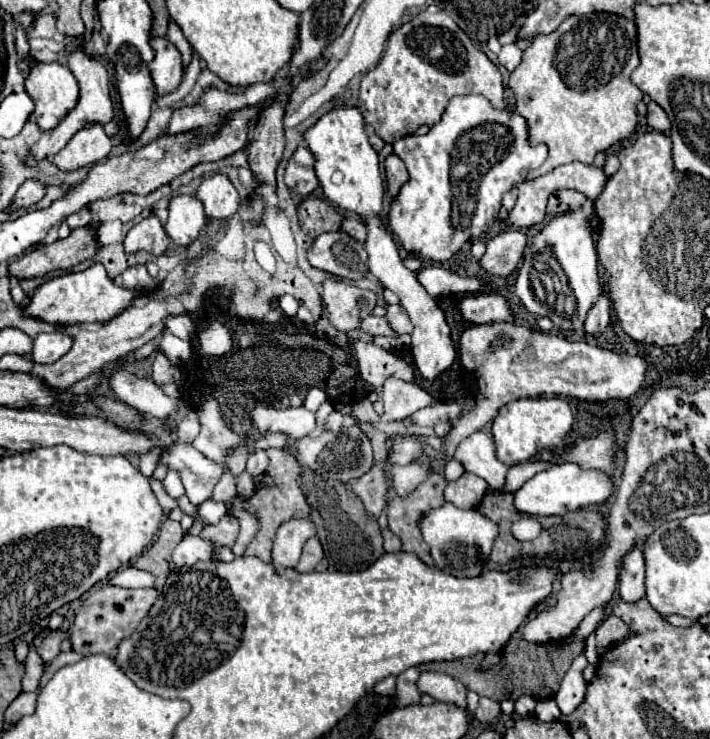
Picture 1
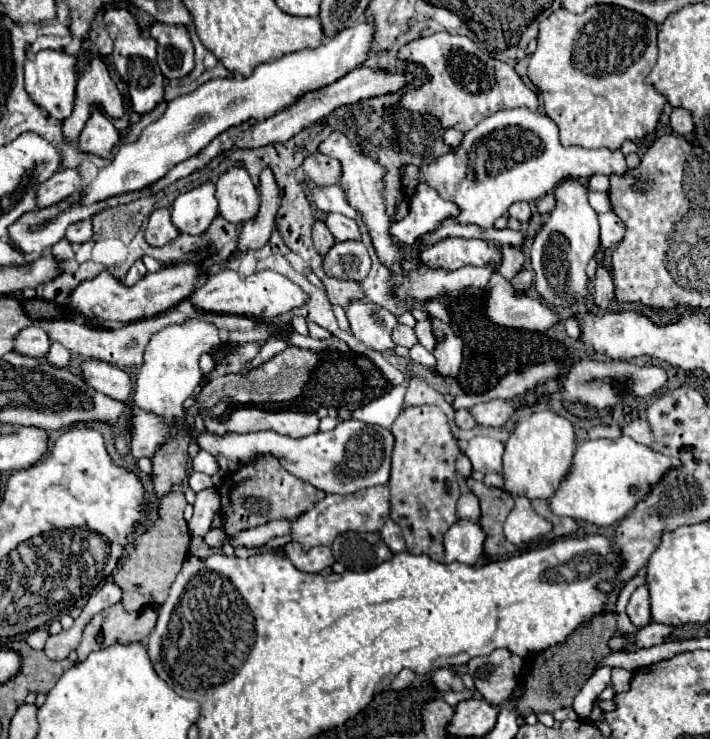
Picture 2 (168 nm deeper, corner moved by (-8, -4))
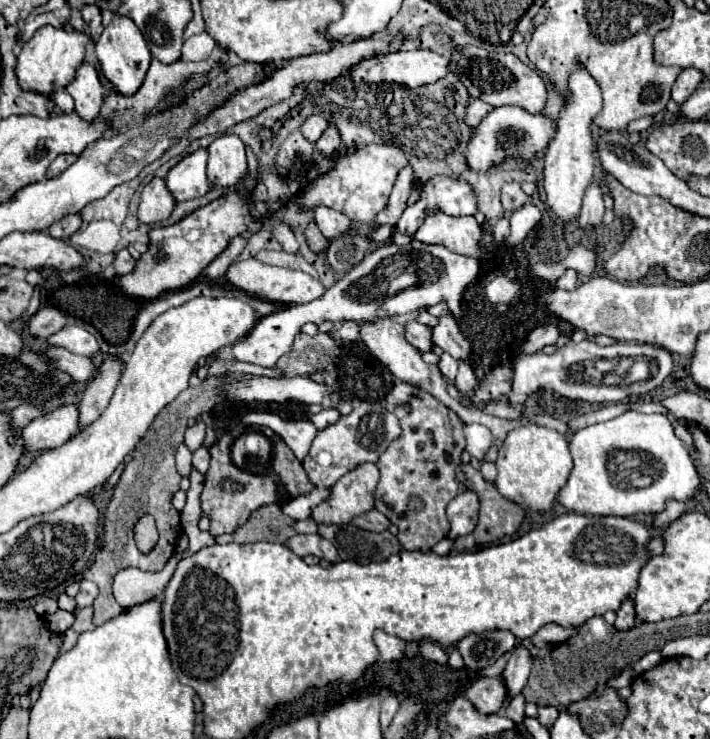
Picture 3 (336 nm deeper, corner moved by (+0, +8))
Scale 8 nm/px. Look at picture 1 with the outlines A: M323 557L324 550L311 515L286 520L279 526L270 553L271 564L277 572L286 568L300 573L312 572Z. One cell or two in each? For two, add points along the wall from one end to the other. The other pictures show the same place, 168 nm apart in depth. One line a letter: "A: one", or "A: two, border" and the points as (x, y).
A: two, border (316, 535), (314, 534), (310, 537), (303, 545), (294, 566), (295, 568)

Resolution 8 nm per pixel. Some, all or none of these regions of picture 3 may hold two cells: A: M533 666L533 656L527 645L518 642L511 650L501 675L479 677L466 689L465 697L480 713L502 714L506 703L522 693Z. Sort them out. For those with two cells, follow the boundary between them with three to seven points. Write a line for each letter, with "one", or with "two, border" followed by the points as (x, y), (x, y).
A: two, border (501, 674), (507, 690), (506, 702)

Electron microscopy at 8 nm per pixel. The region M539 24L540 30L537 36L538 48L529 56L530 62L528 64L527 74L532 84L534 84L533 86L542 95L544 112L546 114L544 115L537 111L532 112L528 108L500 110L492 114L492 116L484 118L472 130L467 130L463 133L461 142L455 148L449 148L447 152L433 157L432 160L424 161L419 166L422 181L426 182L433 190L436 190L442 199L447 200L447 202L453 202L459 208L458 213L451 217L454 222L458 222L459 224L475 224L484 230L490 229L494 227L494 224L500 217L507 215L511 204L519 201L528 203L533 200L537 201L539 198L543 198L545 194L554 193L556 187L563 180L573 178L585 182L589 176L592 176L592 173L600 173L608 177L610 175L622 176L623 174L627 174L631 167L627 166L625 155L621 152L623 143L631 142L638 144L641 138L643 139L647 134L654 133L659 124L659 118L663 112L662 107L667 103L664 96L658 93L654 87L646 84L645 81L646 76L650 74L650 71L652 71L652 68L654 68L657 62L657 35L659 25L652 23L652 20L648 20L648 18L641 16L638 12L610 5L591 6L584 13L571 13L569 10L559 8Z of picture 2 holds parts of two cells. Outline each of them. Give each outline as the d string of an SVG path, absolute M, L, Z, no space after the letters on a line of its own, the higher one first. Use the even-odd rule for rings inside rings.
M595 5L588 8L584 13L571 13L569 10L559 8L552 15L543 19L540 23L540 30L537 36L537 47L535 52L530 55L530 62L528 64L528 78L530 78L533 86L540 91L542 95L542 102L544 106L545 115L556 124L559 131L559 140L563 146L581 146L587 148L608 147L609 150L621 149L623 143L631 142L638 144L641 138L643 139L647 134L655 132L659 124L659 118L662 107L665 106L666 100L662 94L658 93L654 87L646 84L645 78L650 74L657 62L657 35L659 25L652 23L644 16L627 10L627 8L610 6L610 5Z
M528 108L505 109L484 118L472 130L467 130L455 148L424 161L419 166L422 181L436 190L442 199L453 202L459 208L451 219L459 224L475 224L484 230L494 227L500 217L507 215L510 205L519 201L537 201L545 194L554 193L563 180L573 178L585 182L592 173L622 176L630 171L621 149L609 150L608 147L587 148L563 146L559 140L556 124L540 112Z

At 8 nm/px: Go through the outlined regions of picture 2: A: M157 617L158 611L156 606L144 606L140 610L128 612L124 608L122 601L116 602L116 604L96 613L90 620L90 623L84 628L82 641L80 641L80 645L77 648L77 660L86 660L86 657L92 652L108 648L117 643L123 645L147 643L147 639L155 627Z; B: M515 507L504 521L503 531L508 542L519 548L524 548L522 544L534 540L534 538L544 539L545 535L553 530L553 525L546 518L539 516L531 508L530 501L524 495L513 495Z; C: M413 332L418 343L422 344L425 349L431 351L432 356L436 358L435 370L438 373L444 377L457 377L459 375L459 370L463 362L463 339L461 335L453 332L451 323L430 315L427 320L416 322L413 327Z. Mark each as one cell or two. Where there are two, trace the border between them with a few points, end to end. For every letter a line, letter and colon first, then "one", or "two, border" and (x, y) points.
A: one
B: one
C: two, border (427, 319), (431, 326), (431, 332), (436, 339), (433, 348), (430, 350)

